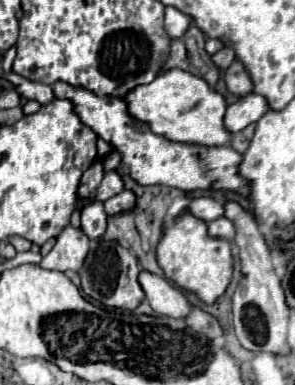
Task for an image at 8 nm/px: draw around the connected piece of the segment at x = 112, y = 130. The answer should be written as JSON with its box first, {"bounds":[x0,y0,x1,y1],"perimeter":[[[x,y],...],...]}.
{"bounds":[54,81,248,197],"perimeter":[[[58,81],[54,85],[54,95],[60,99],[70,99],[76,107],[80,119],[104,141],[112,143],[112,147],[122,155],[122,165],[128,167],[130,177],[140,185],[168,185],[182,189],[186,193],[198,189],[218,189],[218,191],[234,191],[248,197],[248,181],[240,177],[240,153],[232,147],[204,147],[204,145],[184,145],[168,141],[152,133],[146,125],[136,121],[128,113],[128,103],[118,97],[94,95],[92,91],[72,87],[68,83]]]}

